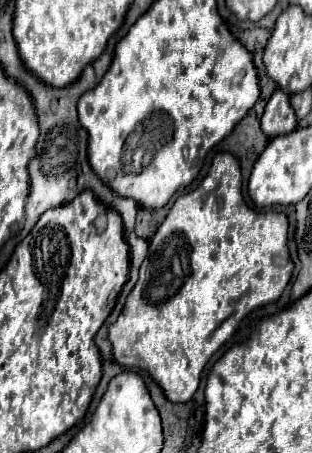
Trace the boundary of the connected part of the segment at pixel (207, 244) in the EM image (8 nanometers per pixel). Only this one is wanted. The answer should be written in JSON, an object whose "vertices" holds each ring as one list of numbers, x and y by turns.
{"vertices":[[230,152,218,154,214,158,214,162,212,162,212,168,210,168,208,176,202,180,202,184,196,190,178,196,178,200,170,208,168,216,164,218,164,222,160,224,160,228,156,230,156,234,150,238,150,250,148,250,146,262,142,262,142,266,140,266,140,280,134,286,134,290,130,292,130,296,126,300,126,306,120,312,118,320,108,328,108,340,112,342,114,360,118,364,126,366,126,368,140,368,140,370,150,372,152,378,164,388,164,392,166,392,166,396,168,396,170,402,188,402,194,396,194,392,198,390,200,374,202,374,206,362,210,360,210,356,234,334,234,330,238,328,240,320,248,312,252,312,258,306,276,302,282,296,286,284,290,282,292,270,294,270,294,262,292,262,290,252,288,252,288,218,286,218,286,214,280,214,280,212,254,212,252,208,248,208,246,202,244,202,244,198,242,198,242,170,240,170,240,160,234,154,230,154]]}

